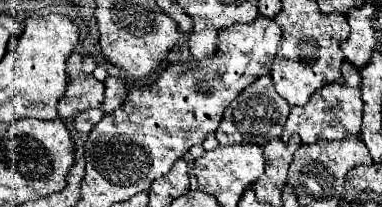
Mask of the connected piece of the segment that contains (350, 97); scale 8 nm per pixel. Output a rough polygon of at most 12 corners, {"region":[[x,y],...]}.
{"region":[[359,71],[291,107],[281,139],[301,143],[359,133]]}

